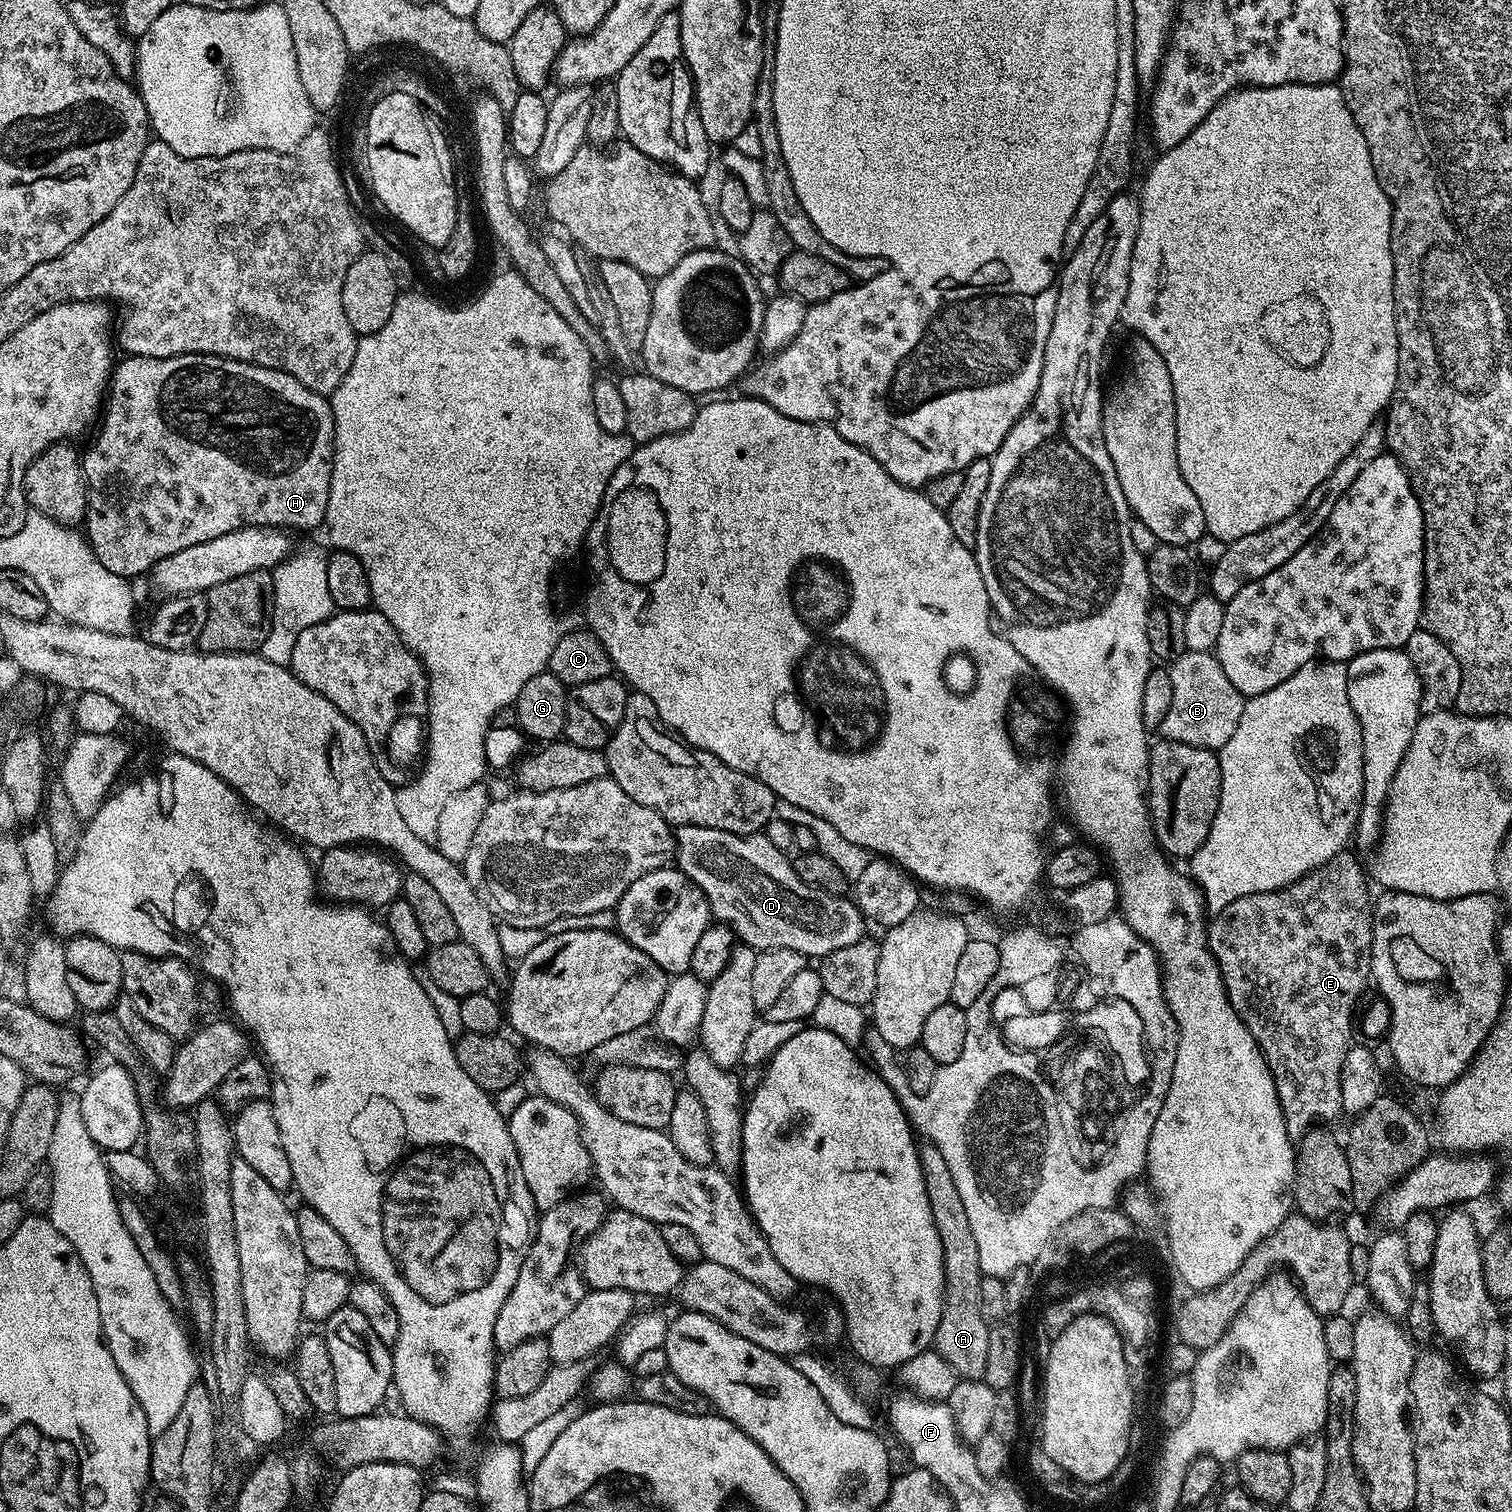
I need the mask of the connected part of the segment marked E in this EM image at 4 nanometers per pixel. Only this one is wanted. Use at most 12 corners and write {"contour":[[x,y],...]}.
{"contour":[[1352,850],[1213,915],[1286,1130],[1344,1112],[1372,975]]}

